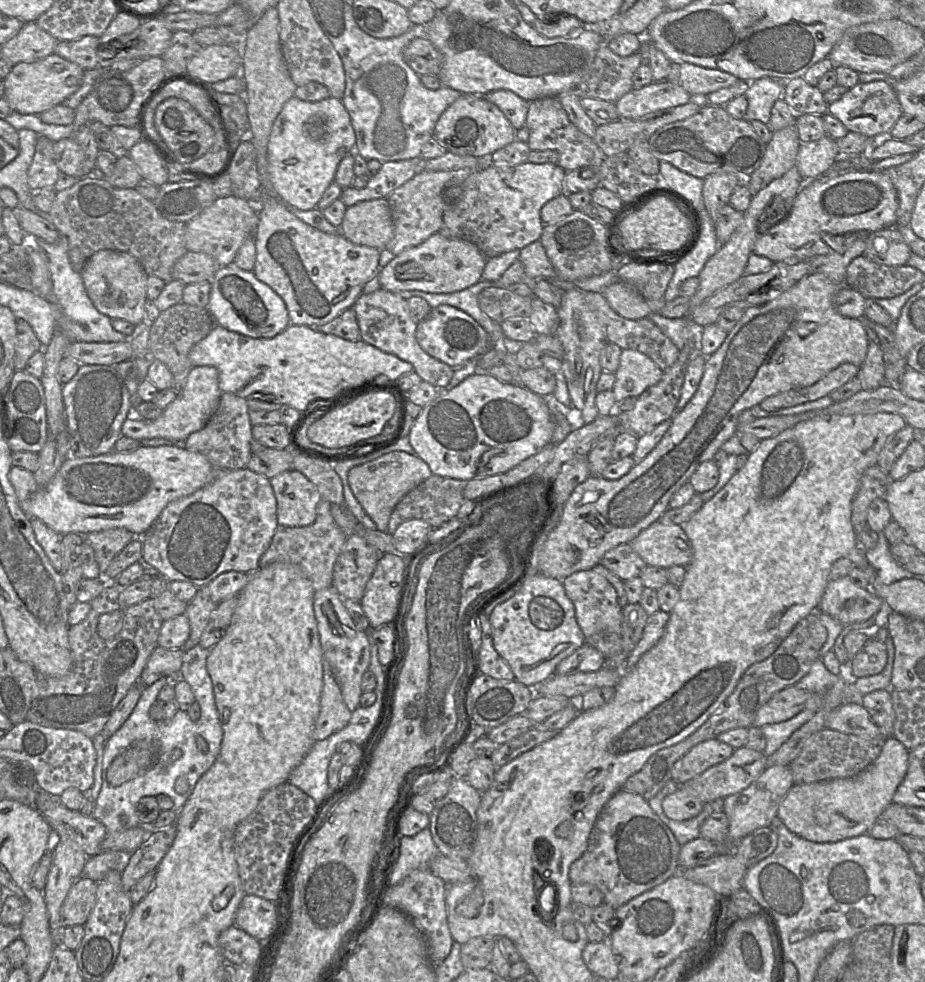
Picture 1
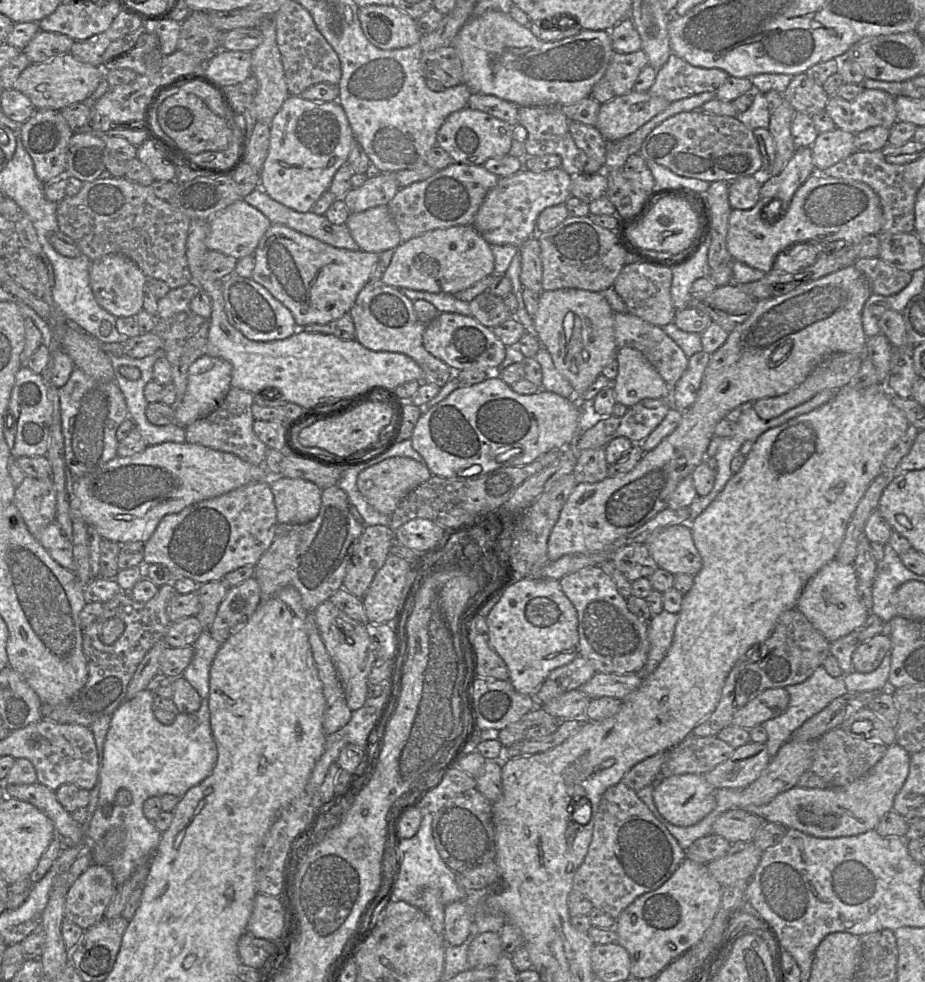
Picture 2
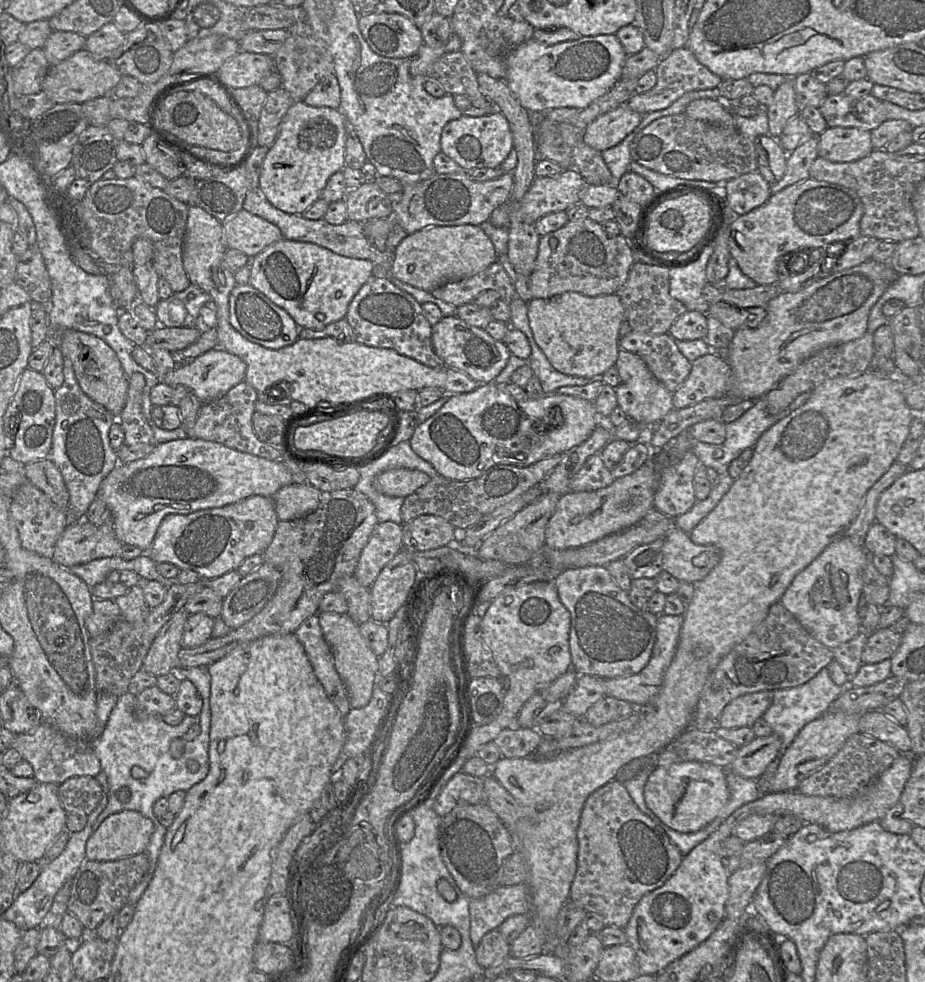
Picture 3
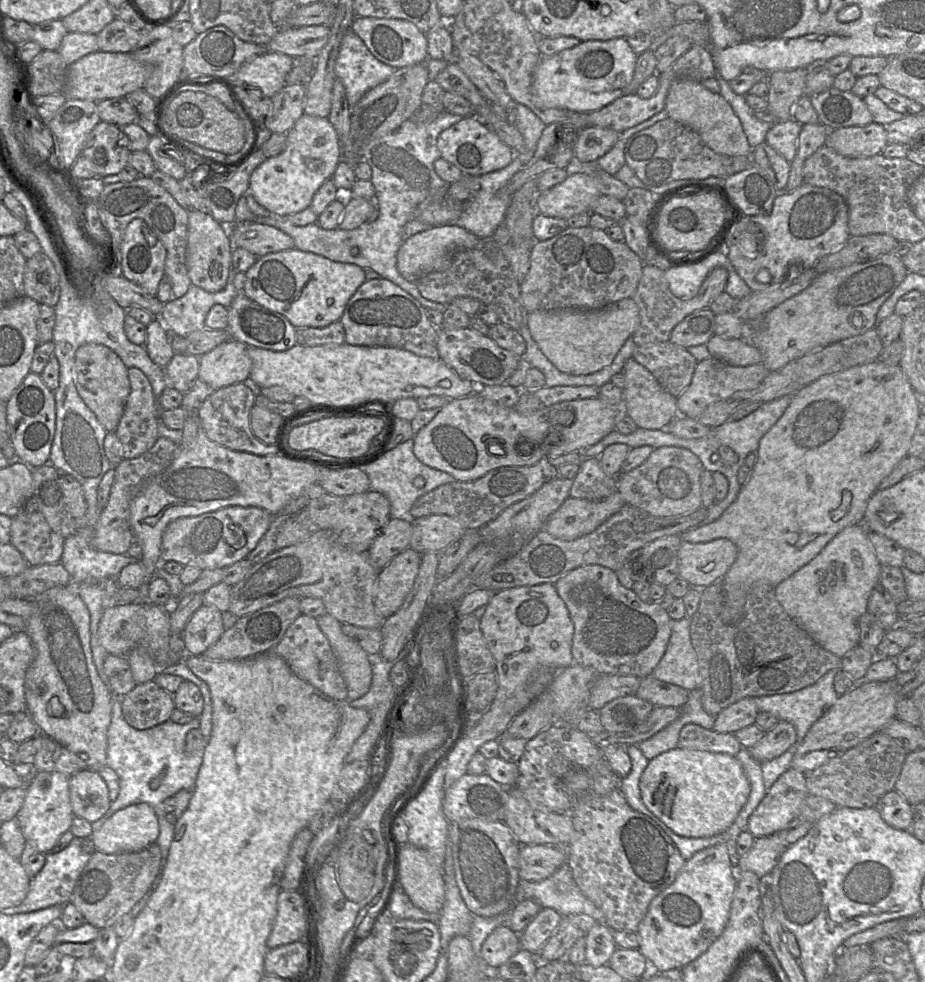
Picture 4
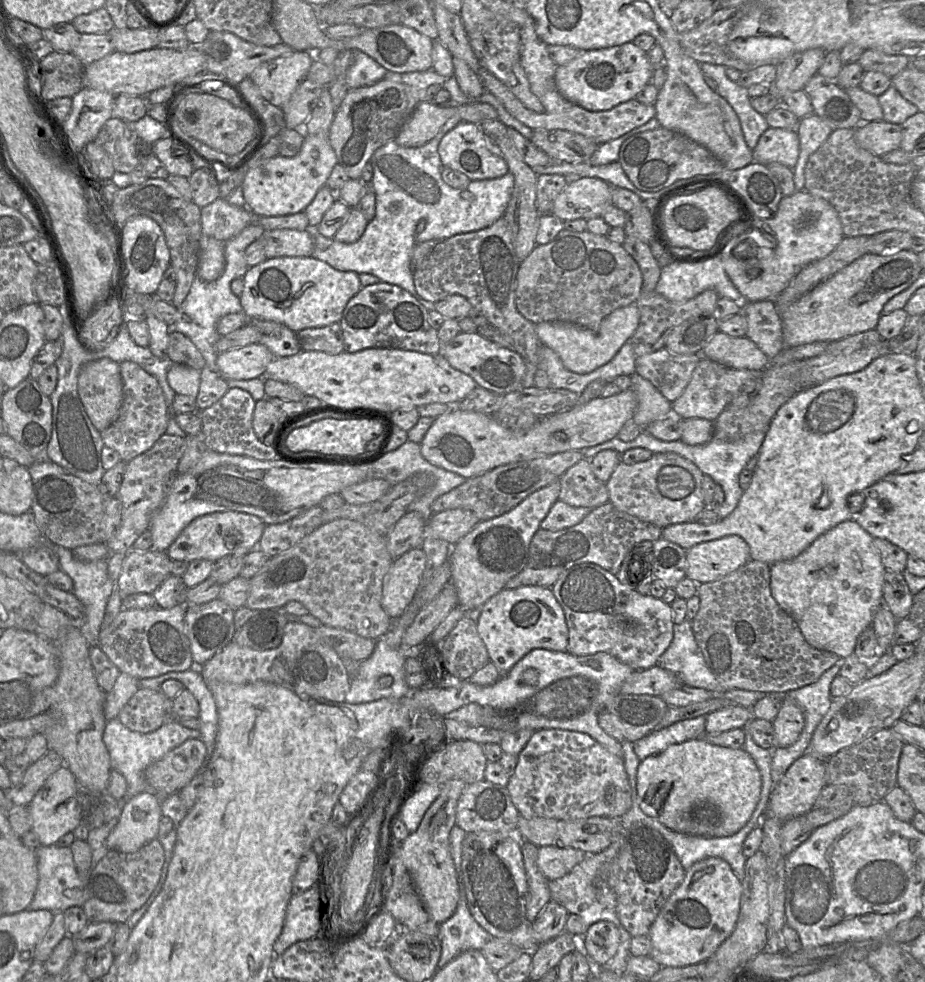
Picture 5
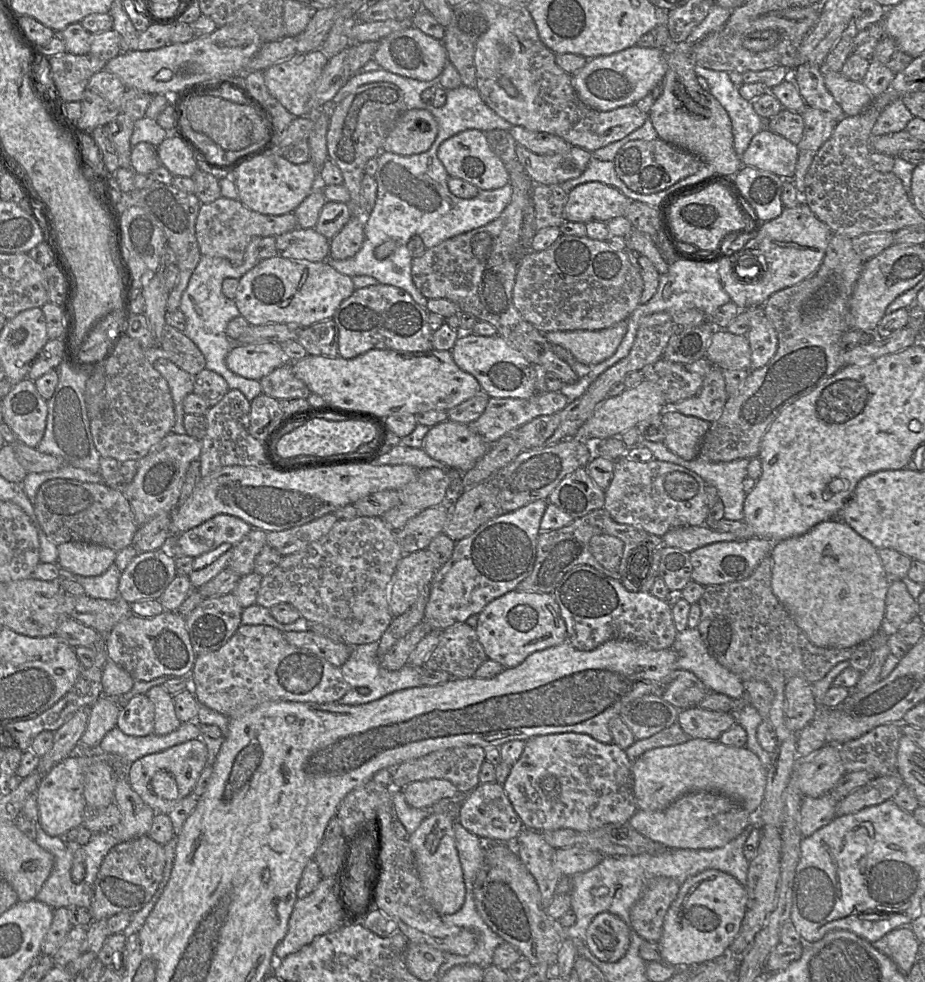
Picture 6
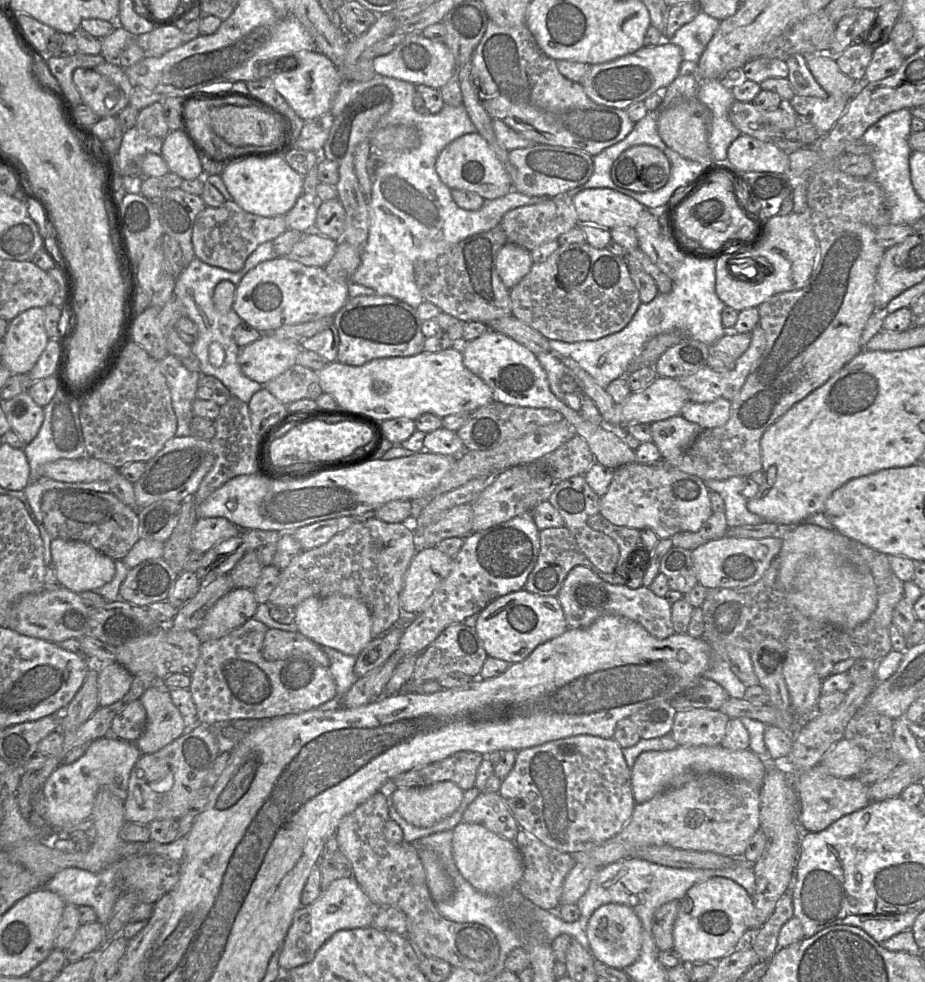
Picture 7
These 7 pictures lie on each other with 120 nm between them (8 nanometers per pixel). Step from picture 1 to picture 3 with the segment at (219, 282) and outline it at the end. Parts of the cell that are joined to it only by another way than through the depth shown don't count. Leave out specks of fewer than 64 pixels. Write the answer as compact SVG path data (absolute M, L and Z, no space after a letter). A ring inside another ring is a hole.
M249 283L235 285L229 296L229 322L247 340L270 349L280 349L298 339L299 327L281 307Z

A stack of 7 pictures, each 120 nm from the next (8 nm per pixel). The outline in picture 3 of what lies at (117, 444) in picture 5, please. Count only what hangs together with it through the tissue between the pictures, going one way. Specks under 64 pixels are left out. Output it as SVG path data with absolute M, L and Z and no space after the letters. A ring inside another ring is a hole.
M135 372L129 378L126 402L117 417L124 431L124 441L117 451L120 463L144 458L158 444L142 410L145 384L145 378L141 373Z

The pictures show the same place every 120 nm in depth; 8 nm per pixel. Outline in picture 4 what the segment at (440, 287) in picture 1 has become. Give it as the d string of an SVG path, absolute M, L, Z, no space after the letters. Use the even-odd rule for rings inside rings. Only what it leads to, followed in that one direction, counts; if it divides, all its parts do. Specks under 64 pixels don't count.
M454 224L431 227L405 240L397 252L398 272L408 281L416 283L422 276L446 269L452 256L459 250L475 248L480 239L475 234Z

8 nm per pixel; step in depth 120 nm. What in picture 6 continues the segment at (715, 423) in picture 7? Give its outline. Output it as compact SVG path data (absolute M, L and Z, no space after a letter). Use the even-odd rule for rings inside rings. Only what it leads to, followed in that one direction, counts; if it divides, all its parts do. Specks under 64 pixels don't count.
M712 365L698 393L677 402L675 410L712 423L721 416L728 398L722 369Z

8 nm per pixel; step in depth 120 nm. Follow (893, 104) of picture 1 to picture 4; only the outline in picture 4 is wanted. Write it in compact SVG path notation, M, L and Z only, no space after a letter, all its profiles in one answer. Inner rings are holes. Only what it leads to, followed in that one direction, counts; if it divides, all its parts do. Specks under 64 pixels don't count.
M834 86L810 95L819 122L829 130L850 126L866 126L873 117L862 97Z

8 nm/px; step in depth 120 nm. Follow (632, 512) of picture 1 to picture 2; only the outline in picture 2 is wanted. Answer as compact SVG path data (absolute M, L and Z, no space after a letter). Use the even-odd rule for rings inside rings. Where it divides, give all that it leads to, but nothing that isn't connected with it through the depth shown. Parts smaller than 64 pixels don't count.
M849 265L817 280L803 283L786 294L757 301L750 316L737 325L725 343L710 355L697 398L683 412L678 427L657 447L645 452L632 471L618 477L607 477L600 482L576 485L549 536L549 561L556 561L569 554L599 552L666 509L669 495L705 460L718 422L737 406L789 392L803 383L814 368L831 354L852 352L864 355L867 337L862 327L862 311L871 294L864 276L854 265Z

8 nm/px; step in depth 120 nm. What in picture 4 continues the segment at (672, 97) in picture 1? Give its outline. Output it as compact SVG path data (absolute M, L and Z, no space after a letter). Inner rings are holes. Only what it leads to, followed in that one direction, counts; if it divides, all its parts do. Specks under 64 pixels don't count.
M588 126L578 132L573 147L574 158L579 162L595 162L612 149L622 132L599 126Z

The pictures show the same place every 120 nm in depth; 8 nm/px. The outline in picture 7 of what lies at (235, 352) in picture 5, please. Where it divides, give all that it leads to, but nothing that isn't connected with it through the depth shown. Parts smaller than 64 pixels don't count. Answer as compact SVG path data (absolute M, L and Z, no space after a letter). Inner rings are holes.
M269 333L262 334L259 339L240 349L237 361L246 377L265 385L294 366L300 350L300 343L280 340Z

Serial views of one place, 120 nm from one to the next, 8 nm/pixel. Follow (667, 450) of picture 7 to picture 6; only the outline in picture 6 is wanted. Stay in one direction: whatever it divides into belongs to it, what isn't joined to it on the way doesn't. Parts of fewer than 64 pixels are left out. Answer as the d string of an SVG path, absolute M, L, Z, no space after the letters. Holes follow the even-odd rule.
M666 404L663 413L661 416L665 437L662 443L685 460L696 458L711 423L679 413L675 410L675 404Z

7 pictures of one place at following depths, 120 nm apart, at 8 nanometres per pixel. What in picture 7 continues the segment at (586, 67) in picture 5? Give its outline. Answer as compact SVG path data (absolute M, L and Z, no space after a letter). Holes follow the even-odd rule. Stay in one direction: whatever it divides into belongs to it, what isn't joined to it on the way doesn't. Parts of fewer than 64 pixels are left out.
M663 40L657 46L643 47L613 61L592 65L581 84L595 103L625 110L667 88L679 76L682 62L681 48Z

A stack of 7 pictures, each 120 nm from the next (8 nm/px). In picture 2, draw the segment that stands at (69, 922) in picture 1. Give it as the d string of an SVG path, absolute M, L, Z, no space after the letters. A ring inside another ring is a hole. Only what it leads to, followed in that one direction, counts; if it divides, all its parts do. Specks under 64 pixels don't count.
M92 863L67 893L65 919L86 930L104 918L104 912L116 889L110 869Z

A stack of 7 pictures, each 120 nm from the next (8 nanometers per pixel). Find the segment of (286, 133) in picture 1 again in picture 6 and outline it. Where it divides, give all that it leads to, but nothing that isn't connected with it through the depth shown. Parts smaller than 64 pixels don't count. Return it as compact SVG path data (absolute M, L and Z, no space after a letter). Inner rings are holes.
M266 153L242 165L233 173L238 200L248 209L264 215L292 213L318 184L319 171L312 162L293 164L282 155Z

